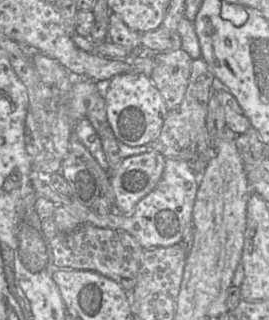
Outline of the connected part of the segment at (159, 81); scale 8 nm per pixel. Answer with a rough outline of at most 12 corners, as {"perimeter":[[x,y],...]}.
{"perimeter":[[180,48],[155,53],[149,77],[168,110],[184,98],[193,59]]}

